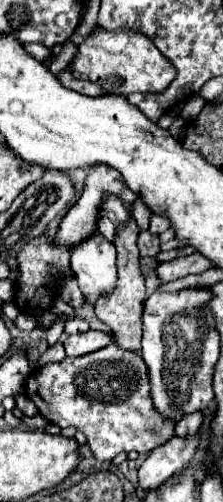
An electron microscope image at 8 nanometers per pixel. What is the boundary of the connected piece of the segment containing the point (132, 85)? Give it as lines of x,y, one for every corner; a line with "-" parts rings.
97,29
81,45
73,59
73,71
87,75
89,81
105,87
115,95
131,93
161,93
175,79
175,67
161,55
153,41
137,31
107,31

